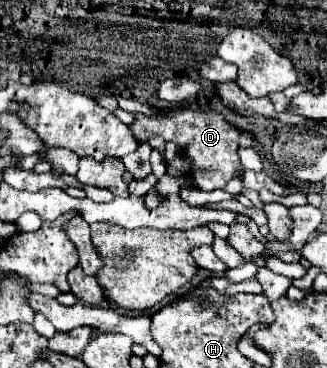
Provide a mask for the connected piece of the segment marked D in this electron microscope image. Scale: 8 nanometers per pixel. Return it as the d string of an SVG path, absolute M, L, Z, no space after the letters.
M176 109L160 113L158 117L146 117L136 115L136 123L130 127L136 135L136 139L146 141L150 135L160 135L166 141L174 141L180 145L186 153L186 157L192 159L192 169L188 173L190 183L202 191L214 191L222 189L238 171L240 159L238 159L238 137L240 131L224 121L224 117L216 111L192 111L192 109Z

